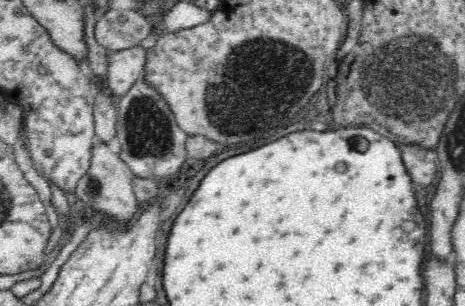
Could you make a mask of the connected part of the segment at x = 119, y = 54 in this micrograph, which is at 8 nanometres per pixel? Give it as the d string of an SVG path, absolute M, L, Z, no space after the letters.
M140 45L107 53L105 86L107 92L117 101L126 96L132 85L145 74L147 51Z

